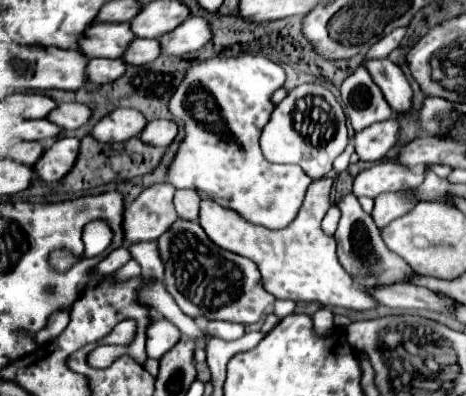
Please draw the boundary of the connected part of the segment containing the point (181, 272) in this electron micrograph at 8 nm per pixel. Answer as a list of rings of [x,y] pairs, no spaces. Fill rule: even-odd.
[[[176,220],[168,232],[164,232],[158,238],[160,256],[166,264],[166,290],[172,294],[172,298],[178,302],[184,314],[198,318],[204,316],[208,320],[228,320],[228,322],[240,322],[240,324],[252,324],[258,322],[266,308],[274,304],[274,296],[264,288],[262,276],[256,268],[256,264],[244,256],[238,256],[234,252],[218,248],[202,230],[198,222],[188,220]]]

